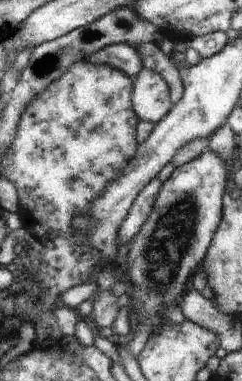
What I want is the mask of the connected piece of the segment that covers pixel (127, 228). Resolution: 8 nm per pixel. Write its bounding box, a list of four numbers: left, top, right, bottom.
[117,176,163,245]

